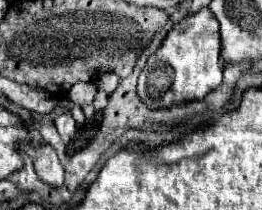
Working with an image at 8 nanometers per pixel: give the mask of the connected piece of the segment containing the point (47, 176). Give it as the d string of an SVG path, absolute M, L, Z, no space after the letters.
M42 144L30 152L36 174L42 182L52 188L60 188L64 184L64 168L58 162L58 156L50 144Z

